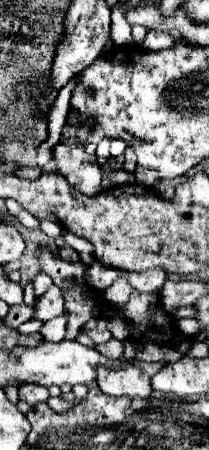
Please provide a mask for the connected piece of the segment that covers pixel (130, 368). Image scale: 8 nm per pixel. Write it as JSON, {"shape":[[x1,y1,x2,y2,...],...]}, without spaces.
{"shape":[[132,362,122,364,120,368,106,368,106,366,96,368,96,382,106,396,148,398,152,394,150,376]]}

